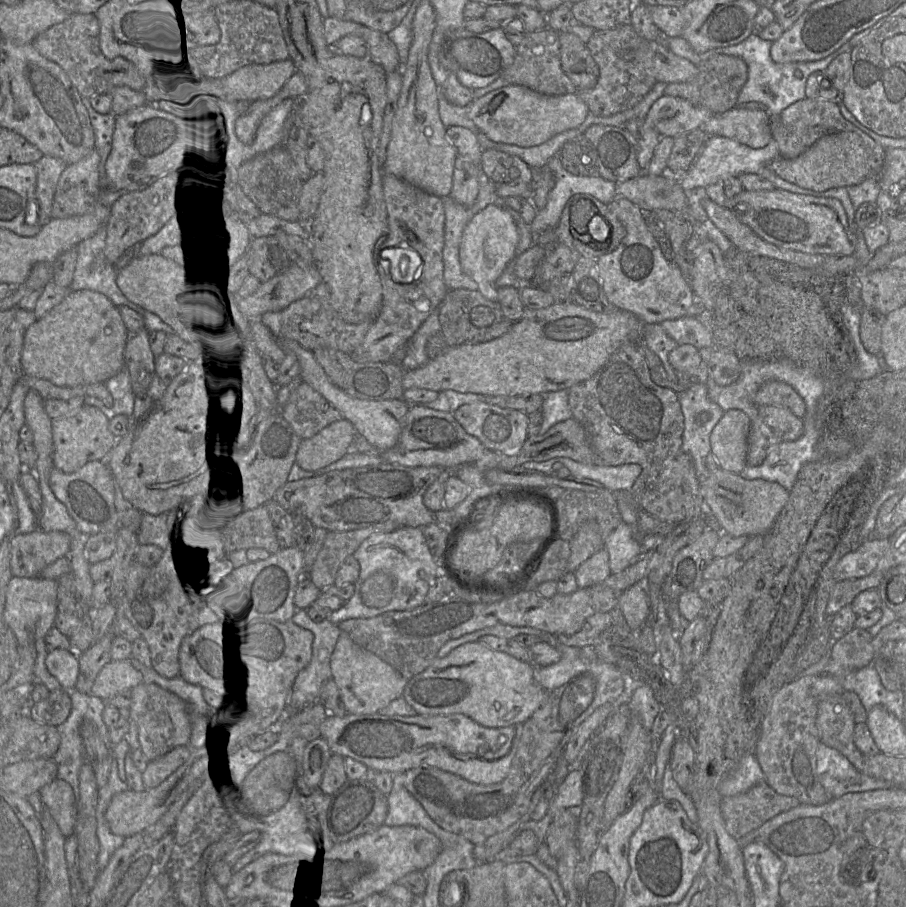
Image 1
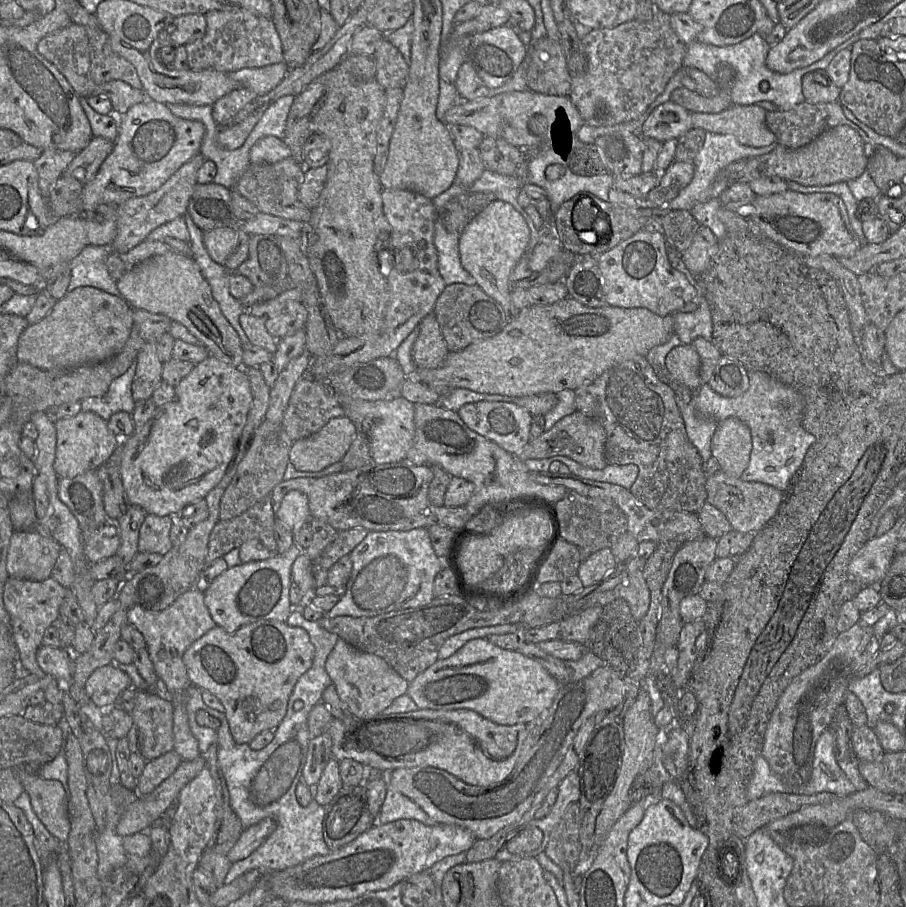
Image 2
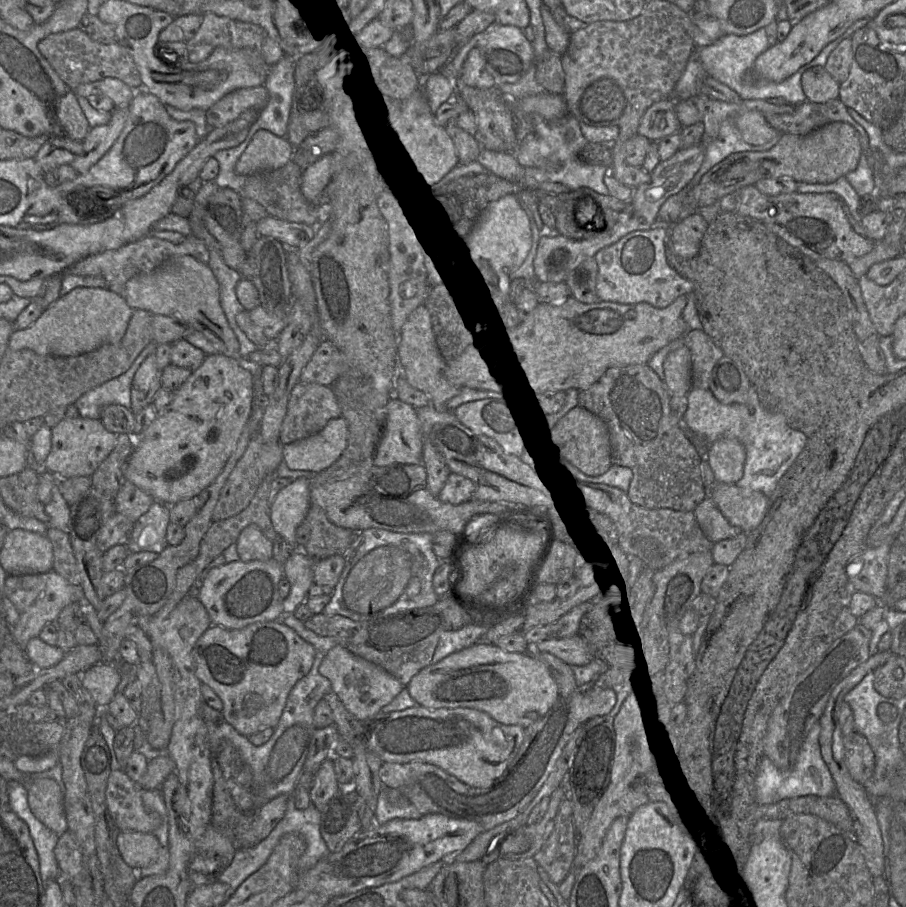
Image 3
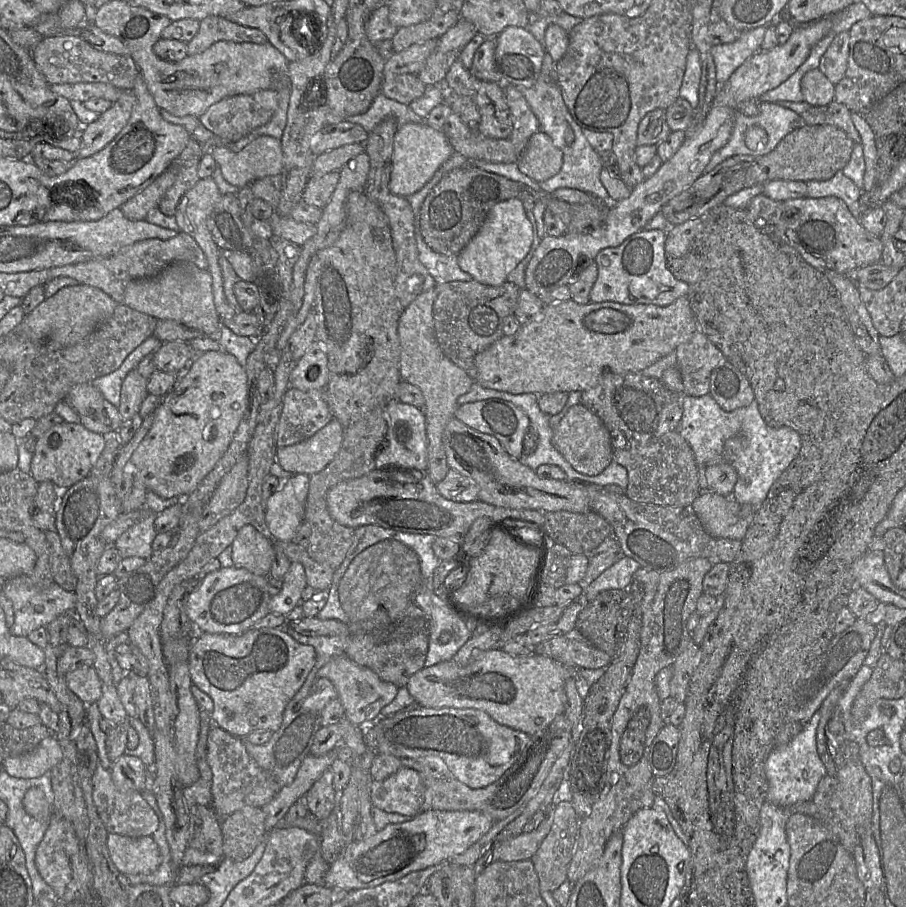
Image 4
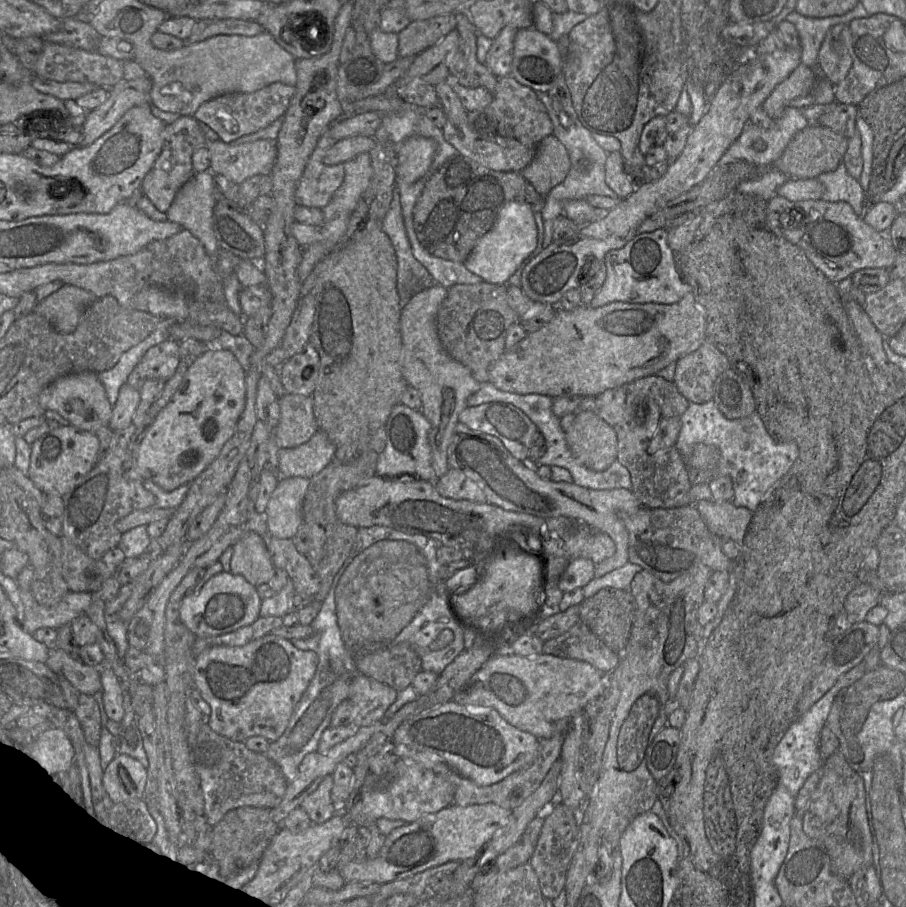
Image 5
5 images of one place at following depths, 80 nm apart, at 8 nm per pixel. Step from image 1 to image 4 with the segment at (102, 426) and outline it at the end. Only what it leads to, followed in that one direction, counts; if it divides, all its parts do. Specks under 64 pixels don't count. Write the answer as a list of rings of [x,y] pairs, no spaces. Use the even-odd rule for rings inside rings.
[[[63,422],[37,440],[30,473],[38,483],[50,481],[59,491],[67,490],[90,474],[104,446],[102,434],[88,430],[81,423]]]

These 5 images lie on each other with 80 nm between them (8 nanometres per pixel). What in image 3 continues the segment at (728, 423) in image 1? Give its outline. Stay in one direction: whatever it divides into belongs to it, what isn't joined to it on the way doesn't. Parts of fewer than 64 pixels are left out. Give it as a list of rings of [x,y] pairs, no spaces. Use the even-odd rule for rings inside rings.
[[[721,438],[708,446],[706,460],[716,482],[735,484],[744,474],[746,450],[736,439]]]

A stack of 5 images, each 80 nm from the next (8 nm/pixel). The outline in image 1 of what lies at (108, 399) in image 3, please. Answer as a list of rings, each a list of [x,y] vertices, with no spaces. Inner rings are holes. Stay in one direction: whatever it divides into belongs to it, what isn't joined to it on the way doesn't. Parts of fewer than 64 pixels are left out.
[[[124,367],[116,376],[106,381],[105,384],[112,396],[112,406],[107,407],[100,399],[91,396],[84,397],[84,405],[98,408],[109,421],[117,415],[126,415],[132,418],[136,396],[132,389],[127,368]]]

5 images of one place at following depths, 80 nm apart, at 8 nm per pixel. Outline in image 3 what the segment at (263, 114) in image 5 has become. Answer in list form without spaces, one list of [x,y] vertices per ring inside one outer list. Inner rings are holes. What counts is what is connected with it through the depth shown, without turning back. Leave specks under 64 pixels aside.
[[[264,85],[237,89],[206,110],[207,124],[212,129],[221,128],[248,109],[261,111],[267,105],[268,98],[269,93]]]

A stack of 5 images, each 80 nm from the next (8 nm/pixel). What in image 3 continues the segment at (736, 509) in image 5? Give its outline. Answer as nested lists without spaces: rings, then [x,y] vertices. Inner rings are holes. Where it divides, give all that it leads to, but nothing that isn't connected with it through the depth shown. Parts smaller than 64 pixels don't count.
[[[709,495],[694,509],[694,514],[705,534],[714,542],[742,530],[722,514]]]

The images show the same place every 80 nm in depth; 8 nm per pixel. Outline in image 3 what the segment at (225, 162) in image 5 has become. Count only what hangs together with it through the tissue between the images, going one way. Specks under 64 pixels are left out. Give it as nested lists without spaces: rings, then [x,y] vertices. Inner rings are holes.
[[[260,130],[241,154],[235,171],[240,175],[250,176],[260,171],[276,170],[293,160],[294,149],[286,137]]]

